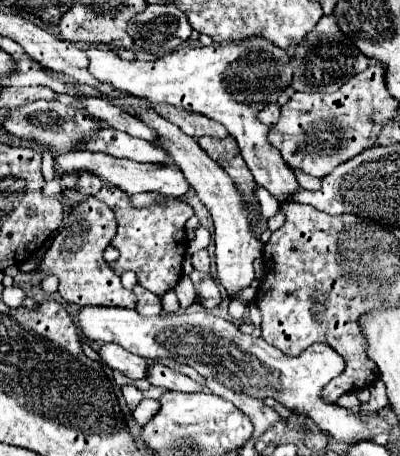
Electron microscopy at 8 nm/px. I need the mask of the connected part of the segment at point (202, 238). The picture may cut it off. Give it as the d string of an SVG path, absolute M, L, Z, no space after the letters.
M199 227L199 229L195 231L195 239L193 239L193 241L189 241L189 245L187 245L187 255L193 255L195 251L205 249L205 247L209 245L209 241L211 241L209 231L207 231L205 227Z

